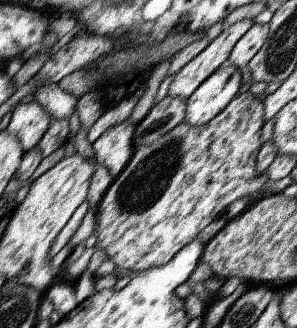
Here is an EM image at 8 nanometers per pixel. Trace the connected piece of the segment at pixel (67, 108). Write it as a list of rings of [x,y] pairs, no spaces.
[[[54,82],[42,83],[33,90],[35,101],[40,103],[54,119],[68,119],[74,114],[77,106],[75,96],[64,92]]]

